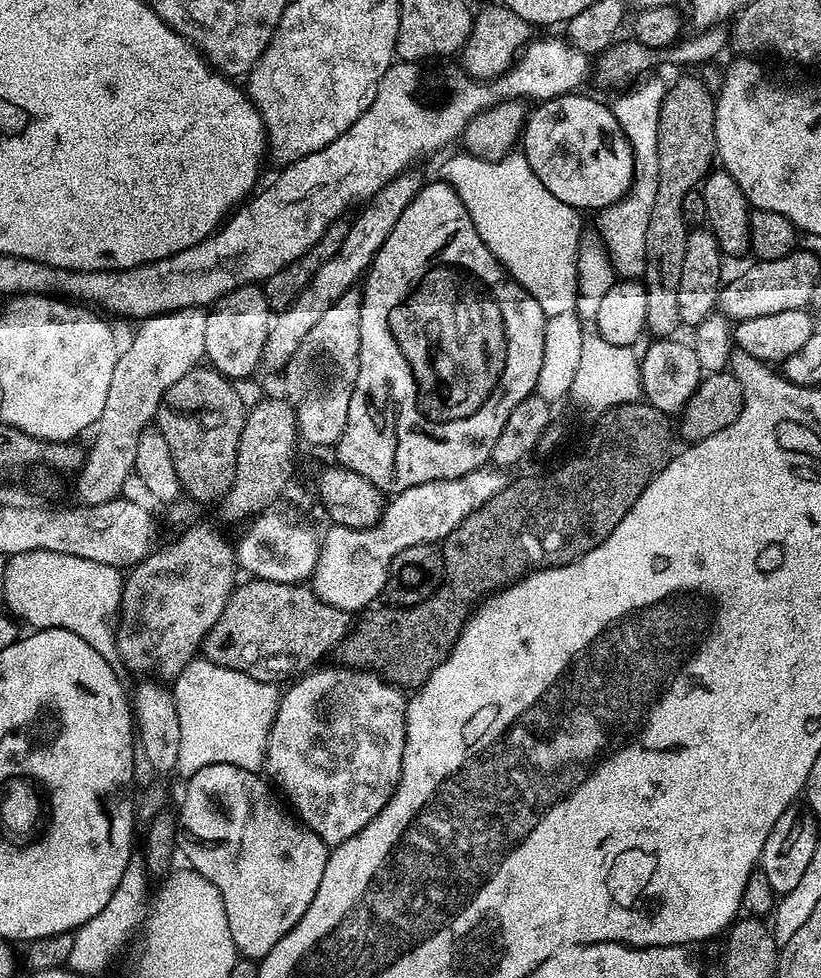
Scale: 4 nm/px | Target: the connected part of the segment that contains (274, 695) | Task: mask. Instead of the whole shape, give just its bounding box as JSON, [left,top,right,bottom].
[174,658,282,771]

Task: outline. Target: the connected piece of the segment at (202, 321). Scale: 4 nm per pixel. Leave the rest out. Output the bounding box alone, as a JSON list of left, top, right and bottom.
[96,306,207,453]

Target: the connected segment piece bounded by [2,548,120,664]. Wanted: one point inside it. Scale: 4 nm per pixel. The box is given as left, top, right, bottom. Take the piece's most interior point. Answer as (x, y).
(53, 587)

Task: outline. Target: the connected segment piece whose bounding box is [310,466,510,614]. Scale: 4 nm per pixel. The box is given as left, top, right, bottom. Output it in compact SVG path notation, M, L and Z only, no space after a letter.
M485 466L465 476L459 476L456 480L435 480L419 484L408 488L405 492L395 493L387 501L382 519L373 528L352 529L342 524L330 527L329 532L320 540L318 562L310 577L312 591L322 602L349 614L356 614L367 609L373 602L379 601L376 599L382 596L382 593L387 589L392 560L403 548L411 544L430 544L445 540L451 532L459 529L460 523L471 512L478 510L486 502L490 502L490 498L494 498L494 494L498 494L510 483L509 477L504 476L507 475L501 469L495 466Z

